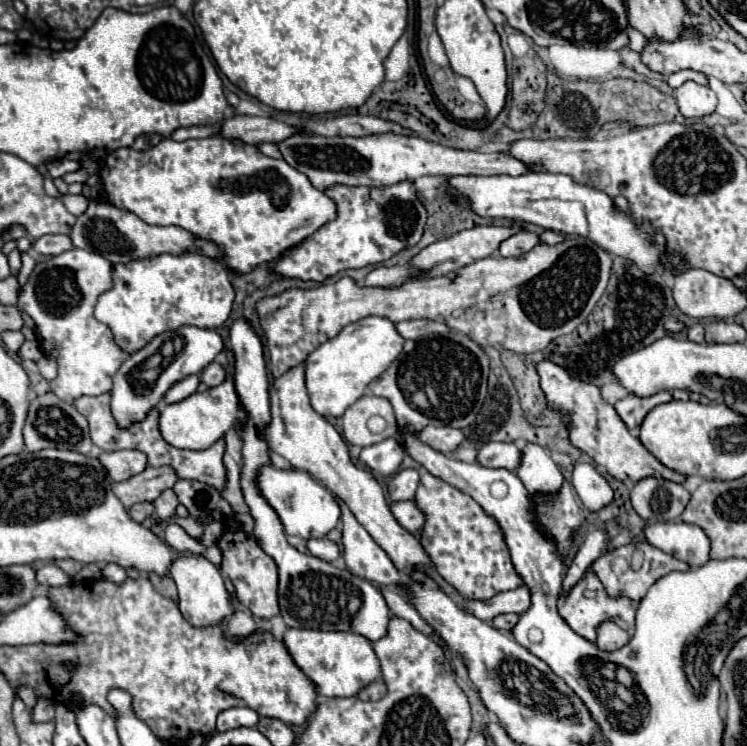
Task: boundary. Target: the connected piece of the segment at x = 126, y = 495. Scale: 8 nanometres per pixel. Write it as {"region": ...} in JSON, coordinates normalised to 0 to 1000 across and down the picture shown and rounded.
{"region":[[[198,625],[190,635],[182,635],[169,646],[150,649],[150,657],[171,684],[182,673],[206,673],[220,657],[230,654],[236,646],[238,638],[230,625]]]}

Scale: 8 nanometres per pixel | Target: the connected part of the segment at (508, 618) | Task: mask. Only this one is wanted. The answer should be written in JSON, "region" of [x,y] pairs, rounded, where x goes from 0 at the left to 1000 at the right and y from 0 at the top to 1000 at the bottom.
{"region":[[[669,823],[659,831],[659,839],[675,847],[685,847],[685,839],[691,839],[693,834],[693,823]]]}

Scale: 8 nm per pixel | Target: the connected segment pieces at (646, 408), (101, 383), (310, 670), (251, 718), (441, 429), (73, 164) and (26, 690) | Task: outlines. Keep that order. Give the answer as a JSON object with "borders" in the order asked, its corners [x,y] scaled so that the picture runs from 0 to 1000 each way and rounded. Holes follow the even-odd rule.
{"borders":[[[[886,523],[881,528],[873,528],[873,534],[851,534],[851,528],[841,528],[838,534],[827,536],[822,542],[827,558],[835,563],[835,568],[841,574],[854,574],[857,566],[862,563],[862,558],[881,542],[886,539],[900,539],[900,528],[894,523]]],[[[96,332],[51,351],[27,389],[21,410],[46,429],[56,472],[75,483],[78,504],[67,512],[67,520],[86,539],[99,539],[112,528],[134,531],[147,525],[150,504],[171,480],[171,475],[153,461],[147,440],[126,426],[131,397],[150,386],[147,359],[150,351],[139,343]]],[[[386,842],[378,861],[383,863],[396,893],[415,909],[426,930],[444,933],[477,933],[487,920],[509,909],[509,890],[498,871],[498,863],[474,847],[431,847]]],[[[305,949],[295,957],[292,957],[292,968],[305,962],[305,976],[303,979],[311,979],[311,976],[319,976],[319,973],[335,973],[337,976],[348,965],[343,952],[337,952],[337,949]],[[295,957],[300,957],[300,960],[295,962]]],[[[570,571],[560,587],[573,595],[576,601],[592,606],[592,609],[600,609],[605,603],[610,603],[618,590],[621,590],[621,582],[618,576],[613,574],[602,574],[602,571]]],[[[80,212],[80,214],[70,214],[62,220],[64,231],[70,239],[83,239],[88,231],[102,231],[110,220],[102,214],[91,214],[91,212]]],[[[32,917],[24,920],[24,922],[21,922],[21,930],[29,936],[29,941],[35,944],[37,952],[48,944],[48,930],[46,930],[46,925],[43,925],[40,920],[32,920]]]]}

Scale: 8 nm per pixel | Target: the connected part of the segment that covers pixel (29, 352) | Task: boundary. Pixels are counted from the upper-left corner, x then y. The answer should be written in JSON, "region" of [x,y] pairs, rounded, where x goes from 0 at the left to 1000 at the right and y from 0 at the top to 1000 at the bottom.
{"region":[[[35,456],[32,464],[29,464],[29,469],[27,469],[27,477],[37,480],[37,483],[51,483],[56,477],[51,458],[48,456]]]}

